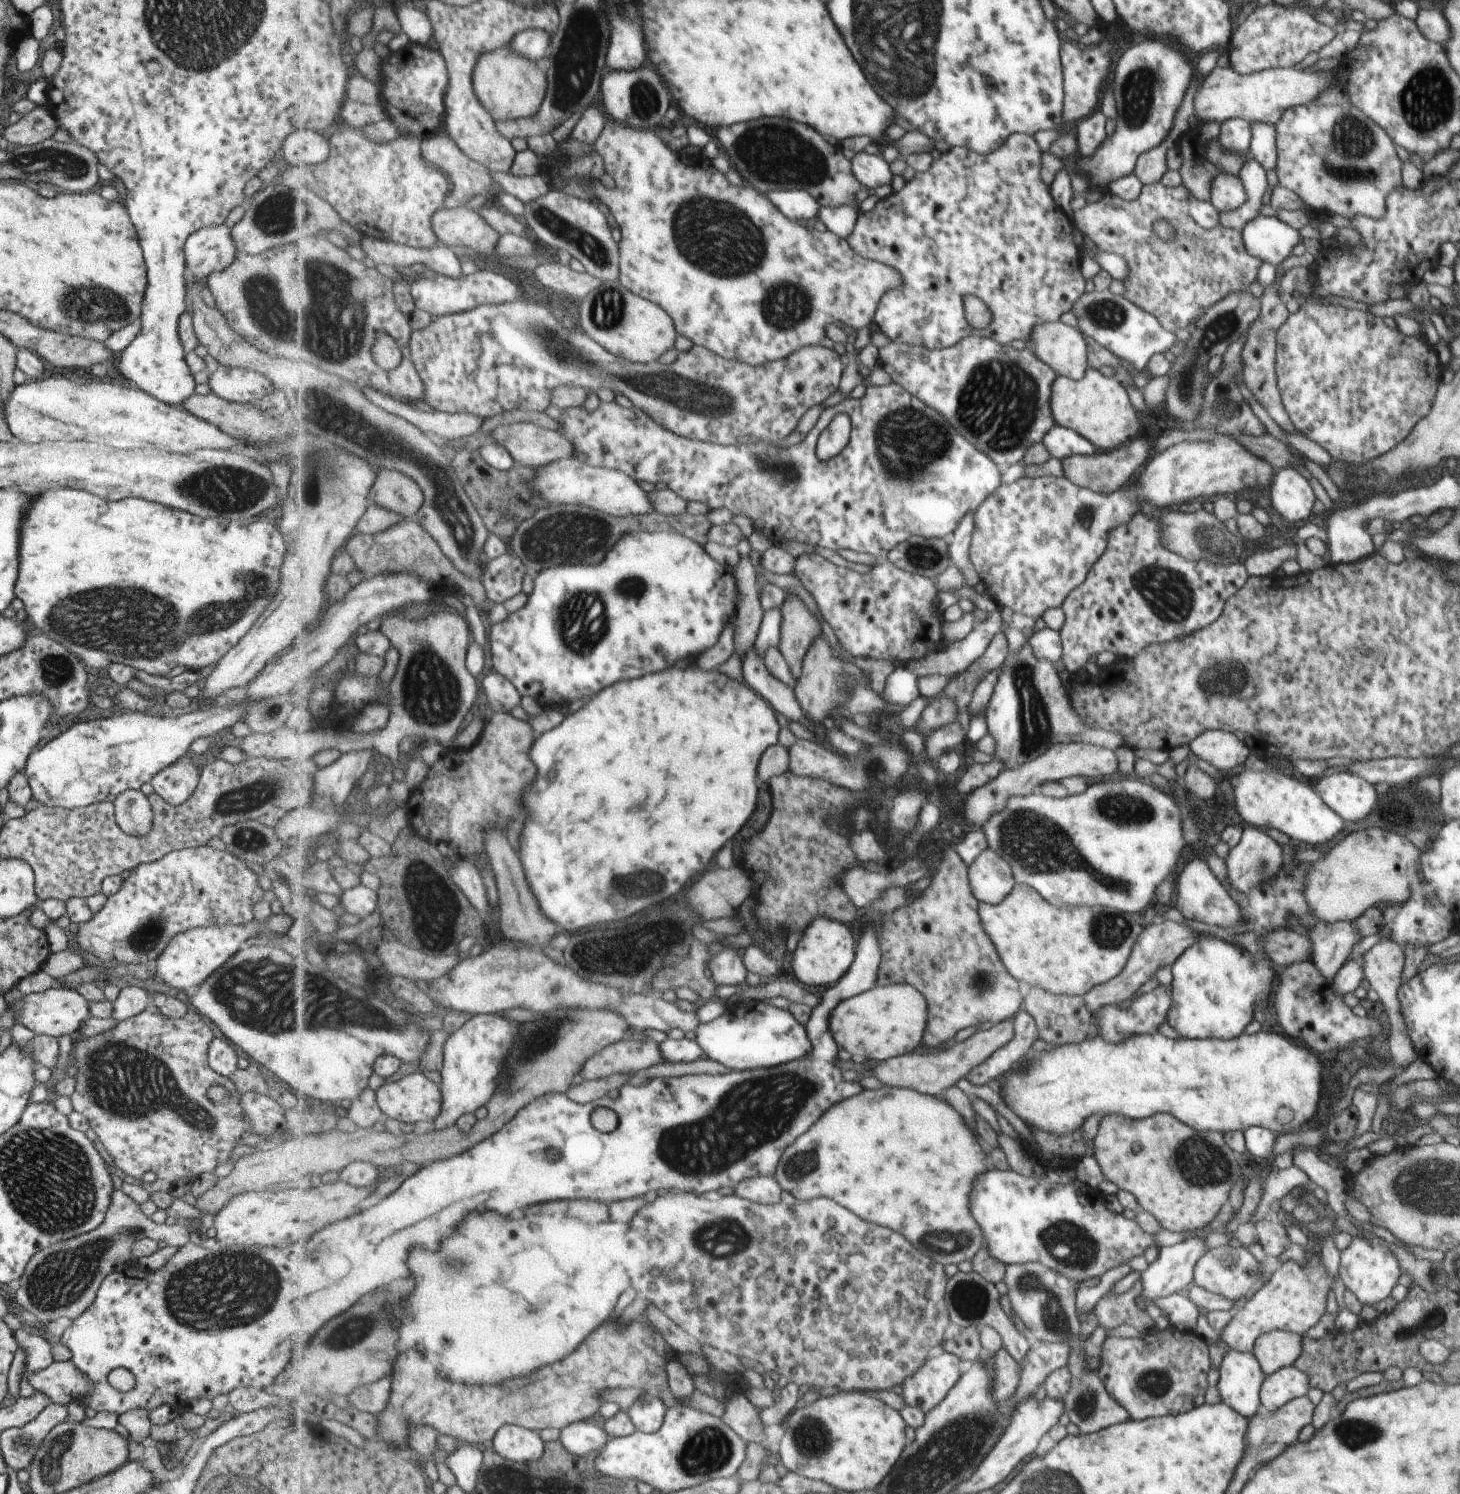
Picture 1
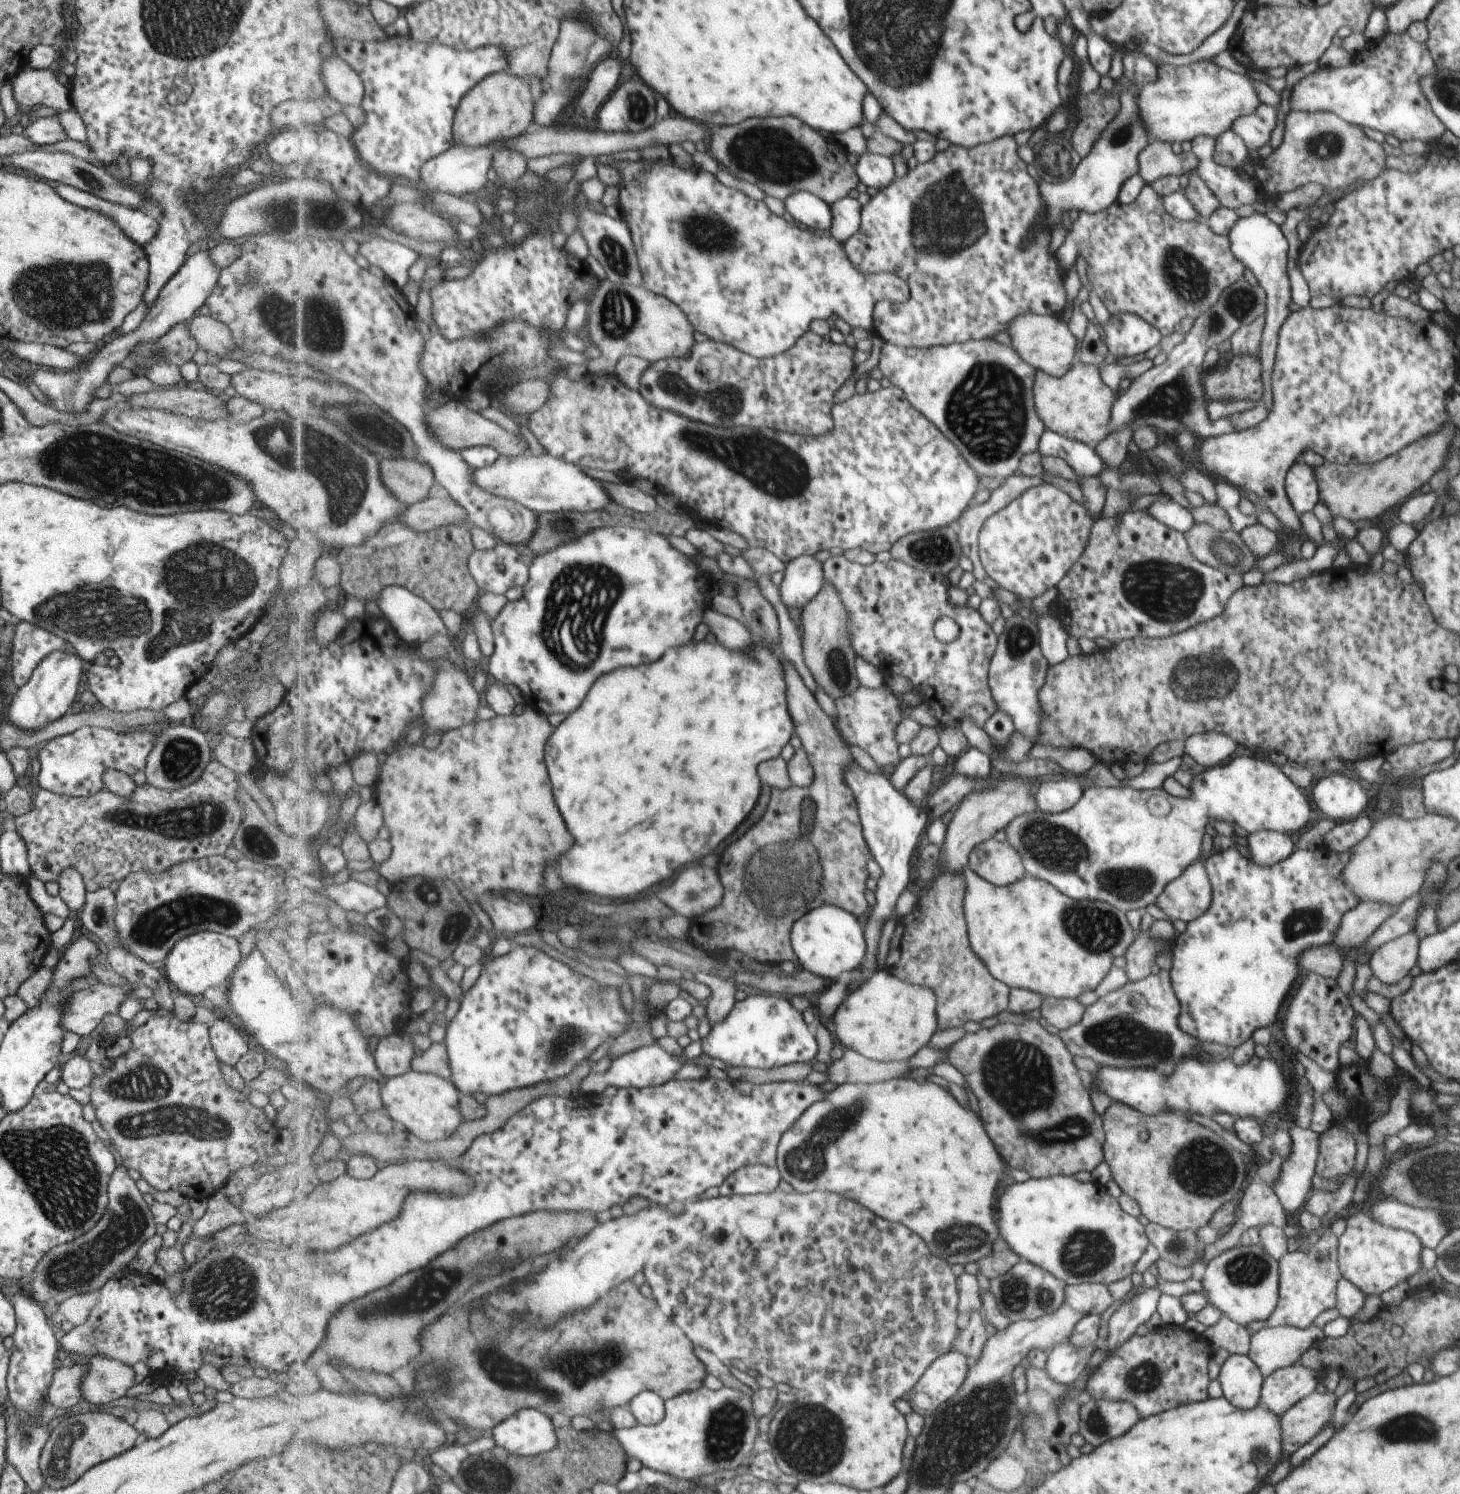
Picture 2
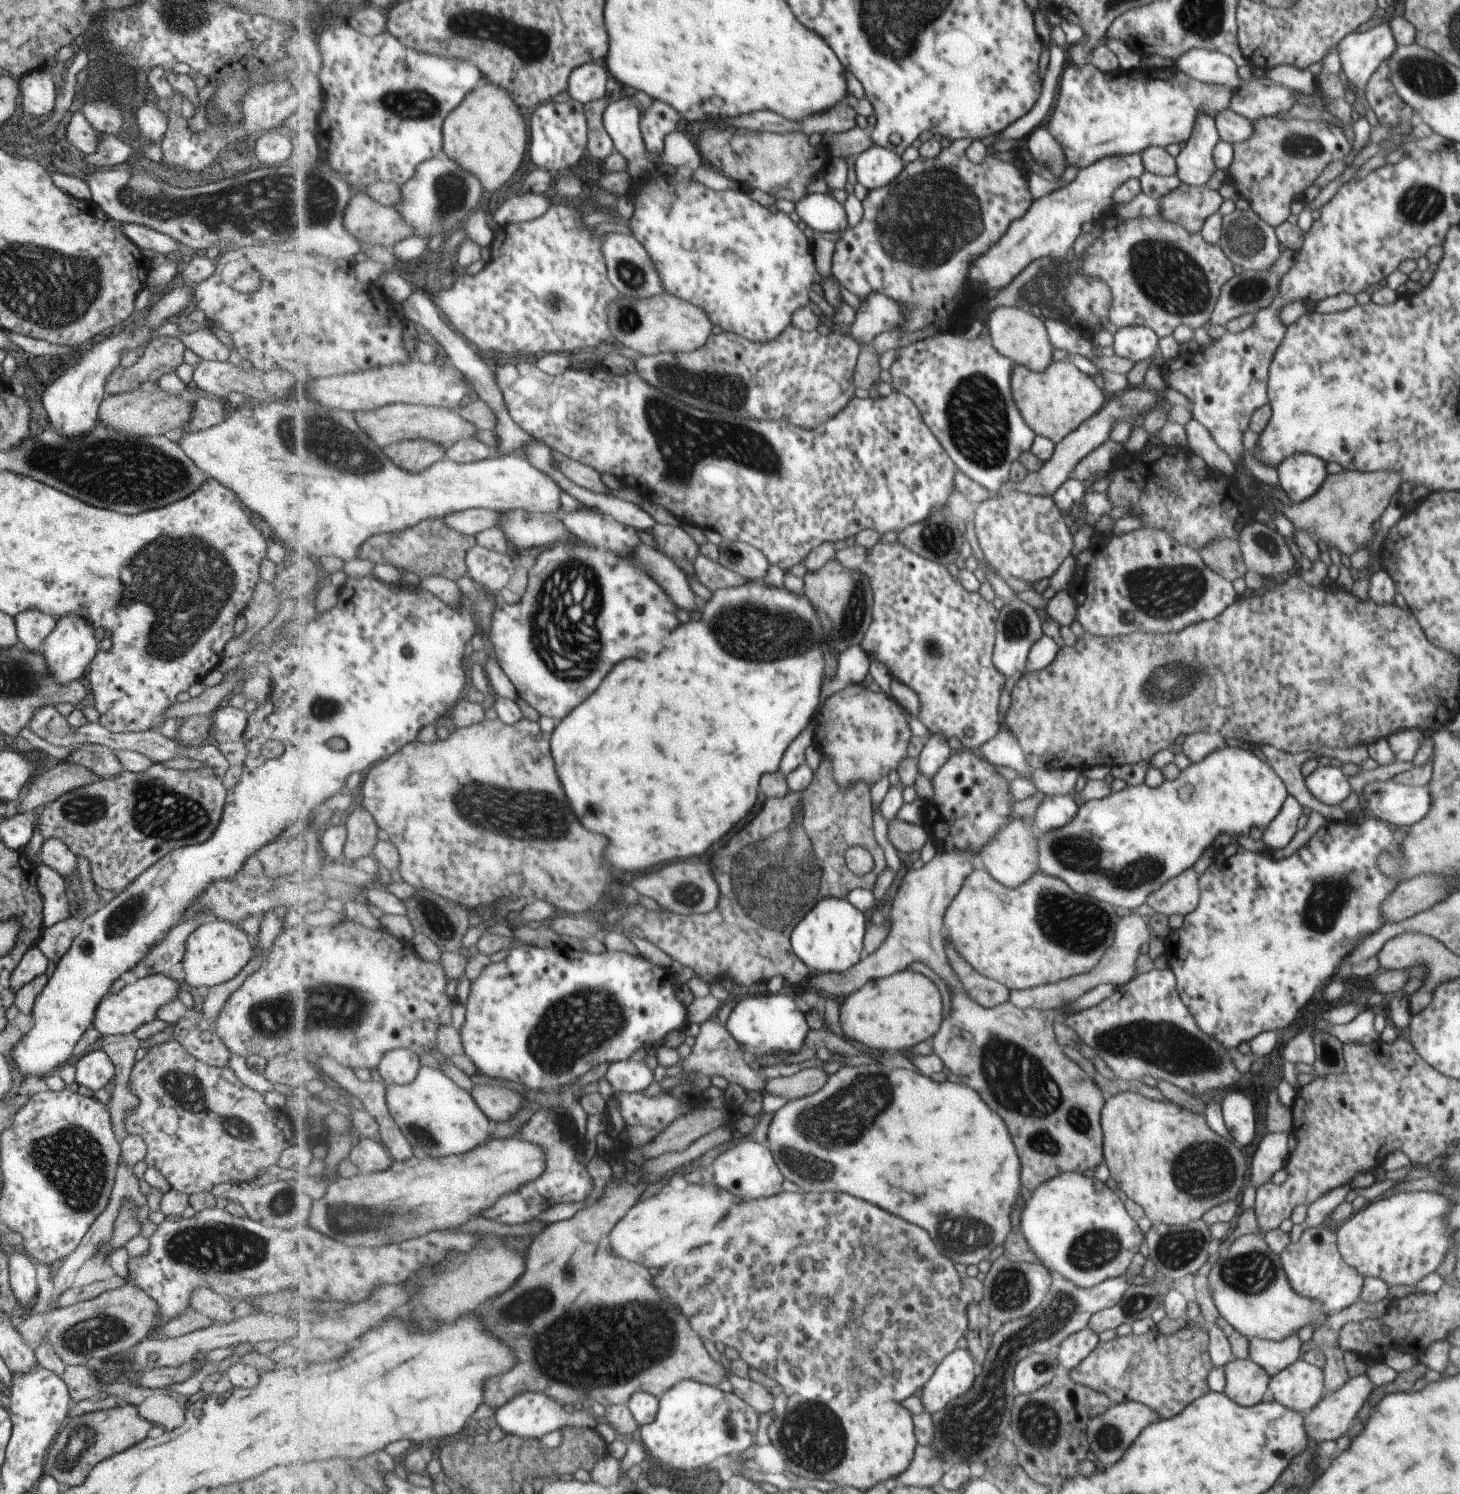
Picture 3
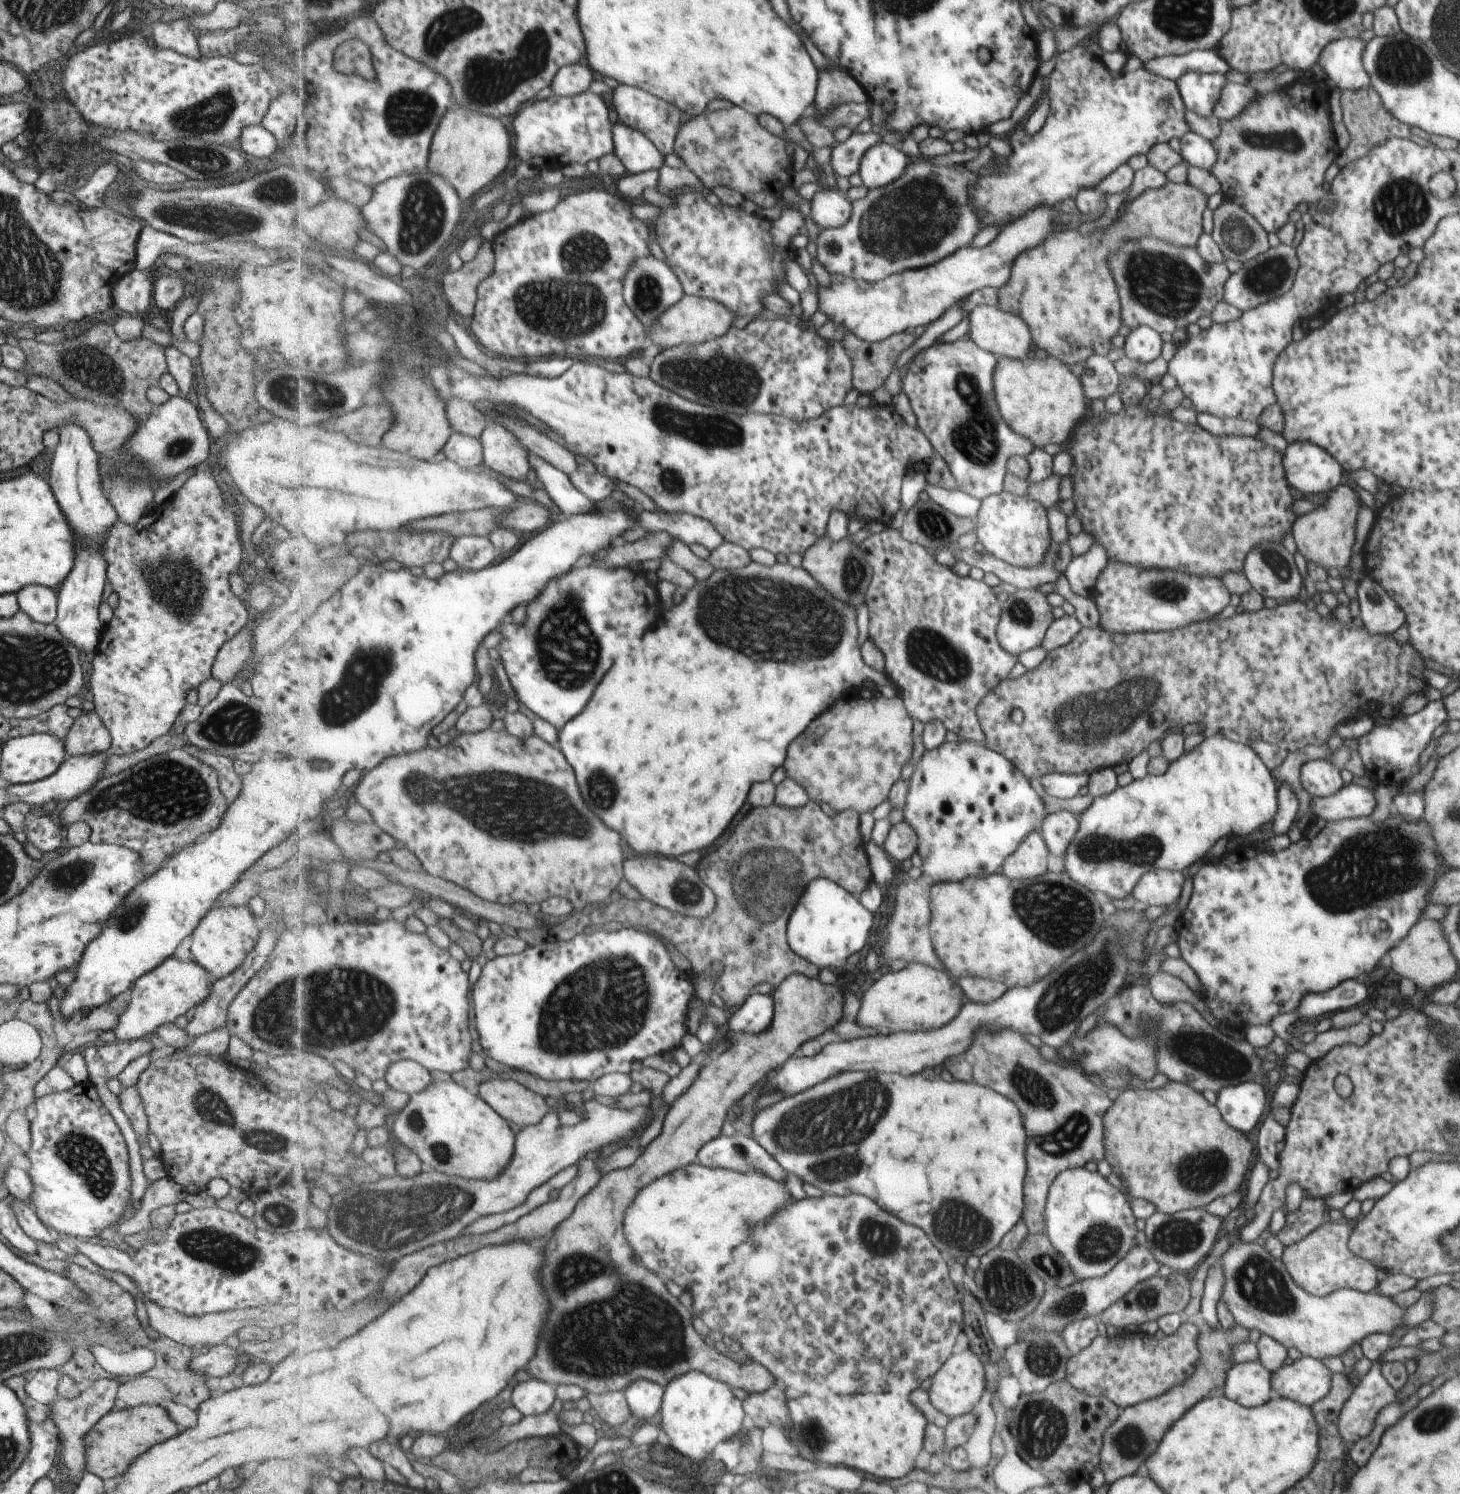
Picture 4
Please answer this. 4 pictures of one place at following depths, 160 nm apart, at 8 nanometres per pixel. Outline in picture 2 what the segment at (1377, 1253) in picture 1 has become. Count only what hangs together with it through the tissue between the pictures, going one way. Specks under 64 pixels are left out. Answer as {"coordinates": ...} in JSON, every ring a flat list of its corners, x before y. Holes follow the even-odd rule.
{"coordinates":[[1355,1212,1346,1219,1343,1233,1338,1237,1338,1263,1343,1278,1352,1282,1366,1296,1379,1295,1383,1290,1407,1280,1419,1270,1421,1244,1408,1230,1387,1227,1378,1223,1368,1212]]}

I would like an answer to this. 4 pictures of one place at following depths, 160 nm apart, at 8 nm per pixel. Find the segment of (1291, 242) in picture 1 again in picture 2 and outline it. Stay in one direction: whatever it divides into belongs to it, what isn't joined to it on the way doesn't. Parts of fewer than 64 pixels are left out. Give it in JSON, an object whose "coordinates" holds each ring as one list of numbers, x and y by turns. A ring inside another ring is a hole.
{"coordinates":[[1262,211,1255,212,1249,216,1237,217,1231,225,1227,238,1230,238,1231,254,1234,255,1247,270,1253,274,1258,285,1264,290,1266,299,1264,302,1264,325,1261,333,1258,354,1260,363,1263,366,1264,396,1260,402,1270,411,1272,405,1272,394,1270,391,1270,372,1275,360,1274,354,1278,339,1278,332,1283,321,1290,313,1291,304,1290,284,1286,272,1286,259,1288,258,1288,244,1279,227,1269,218,1266,218]]}

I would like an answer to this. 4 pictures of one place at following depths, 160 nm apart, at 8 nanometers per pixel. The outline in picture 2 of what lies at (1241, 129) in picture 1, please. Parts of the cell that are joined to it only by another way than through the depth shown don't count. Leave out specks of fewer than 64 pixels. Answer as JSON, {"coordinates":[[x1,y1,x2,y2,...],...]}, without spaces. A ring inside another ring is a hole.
{"coordinates":[[1229,128,1215,138,1214,159,1228,169,1237,168,1250,159,1251,155,1240,139]]}

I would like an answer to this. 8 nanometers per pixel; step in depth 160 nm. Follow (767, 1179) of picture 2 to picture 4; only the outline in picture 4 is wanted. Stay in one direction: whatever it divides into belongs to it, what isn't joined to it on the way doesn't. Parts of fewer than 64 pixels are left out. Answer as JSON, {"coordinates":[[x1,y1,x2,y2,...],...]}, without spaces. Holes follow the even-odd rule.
{"coordinates":[[738,1133,732,1137,719,1135,699,1150,698,1161,708,1167,723,1167,740,1171,759,1171,787,1180,787,1171,751,1134]]}

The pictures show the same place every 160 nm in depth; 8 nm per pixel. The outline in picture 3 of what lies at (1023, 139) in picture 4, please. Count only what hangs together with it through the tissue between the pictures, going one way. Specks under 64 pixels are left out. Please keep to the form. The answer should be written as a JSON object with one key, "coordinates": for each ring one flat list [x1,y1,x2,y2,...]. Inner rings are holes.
{"coordinates":[[1064,64,1059,82,1056,84,1055,97,1051,109,1051,117,1047,124,1049,134,1061,149,1064,163,1062,168,1075,166,1078,170,1085,169,1103,157,1122,157,1123,155,1140,155,1142,150,1150,146,1163,147,1167,144,1184,144,1190,138,1194,120,1199,113,1214,116,1221,109,1228,109,1231,89,1215,83,1207,84,1189,78,1181,71,1173,68,1139,66,1137,69,1124,71,1118,75,1104,78,1101,71,1093,65]]}

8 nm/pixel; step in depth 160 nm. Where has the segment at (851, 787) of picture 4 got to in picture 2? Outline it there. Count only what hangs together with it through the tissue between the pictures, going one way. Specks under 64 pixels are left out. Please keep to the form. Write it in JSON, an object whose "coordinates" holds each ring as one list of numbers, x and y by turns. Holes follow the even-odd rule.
{"coordinates":[[861,685,854,691,835,700,838,721,836,727,851,746,858,746,871,757,878,767,890,764,901,764,899,744,897,742,897,726,901,724,899,700,887,687,870,689]]}

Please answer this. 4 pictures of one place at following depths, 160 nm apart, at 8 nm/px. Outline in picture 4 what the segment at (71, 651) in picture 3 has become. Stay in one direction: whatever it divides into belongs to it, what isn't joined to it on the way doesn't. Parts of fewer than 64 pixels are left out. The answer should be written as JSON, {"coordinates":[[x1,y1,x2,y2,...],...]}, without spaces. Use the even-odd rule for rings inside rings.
{"coordinates":[[64,423,58,430,57,445,53,448,52,454,49,456,47,482,50,491,53,493,54,499,57,500,57,506,64,516,67,526,71,528,73,534,73,554,75,560,71,564,67,576,61,583,56,596,56,615,53,624,59,629,59,632,70,642,76,646,80,652,95,652,98,640,101,634,101,623,97,618,97,606,101,600,101,590,106,580,106,564,102,557,102,544,108,535,109,529,118,520,118,514,113,505,108,503,100,474,97,469,97,453,93,450,87,435,81,427,73,423]]}

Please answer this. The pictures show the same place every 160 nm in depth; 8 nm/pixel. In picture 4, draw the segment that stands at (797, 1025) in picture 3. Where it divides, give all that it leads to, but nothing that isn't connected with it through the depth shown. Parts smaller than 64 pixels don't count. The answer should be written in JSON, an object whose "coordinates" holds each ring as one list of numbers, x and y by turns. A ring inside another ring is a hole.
{"coordinates":[[753,993,730,1017,729,1028,733,1032,759,1034,773,1022,774,1012,774,996,771,993]]}

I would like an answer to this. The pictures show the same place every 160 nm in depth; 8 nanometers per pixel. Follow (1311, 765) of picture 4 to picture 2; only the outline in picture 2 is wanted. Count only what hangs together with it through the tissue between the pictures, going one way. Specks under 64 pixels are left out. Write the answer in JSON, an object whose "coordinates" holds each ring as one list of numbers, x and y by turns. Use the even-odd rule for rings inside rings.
{"coordinates":[[1339,772,1320,778,1311,790,1311,798,1325,818,1333,820,1353,820,1367,804,1363,788]]}

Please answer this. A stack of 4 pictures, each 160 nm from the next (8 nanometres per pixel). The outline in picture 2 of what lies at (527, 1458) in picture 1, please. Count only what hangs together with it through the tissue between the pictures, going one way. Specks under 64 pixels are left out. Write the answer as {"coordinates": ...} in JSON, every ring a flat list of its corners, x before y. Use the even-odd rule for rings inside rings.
{"coordinates":[[533,1407,518,1410,495,1426,492,1432,496,1445,524,1457,549,1454,559,1448,551,1416]]}

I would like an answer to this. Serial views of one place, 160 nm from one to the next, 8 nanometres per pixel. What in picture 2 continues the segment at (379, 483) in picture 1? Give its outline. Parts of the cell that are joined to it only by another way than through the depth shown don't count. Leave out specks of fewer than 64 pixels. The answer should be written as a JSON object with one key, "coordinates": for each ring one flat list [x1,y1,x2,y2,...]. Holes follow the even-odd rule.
{"coordinates":[[415,457,383,458,380,461,382,479,408,506,427,498,435,484,435,473,429,463]]}

